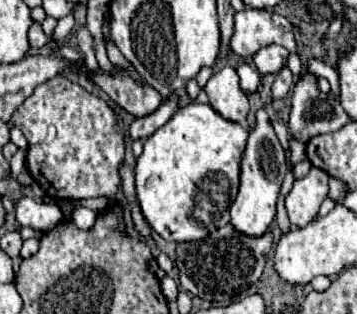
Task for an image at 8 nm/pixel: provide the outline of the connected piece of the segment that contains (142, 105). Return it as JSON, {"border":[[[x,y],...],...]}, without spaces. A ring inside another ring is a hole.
{"border":[[[93,74],[95,84],[125,112],[133,114],[135,118],[143,118],[153,114],[161,106],[161,96],[147,86],[137,86],[129,76],[113,78],[107,74]]]}

